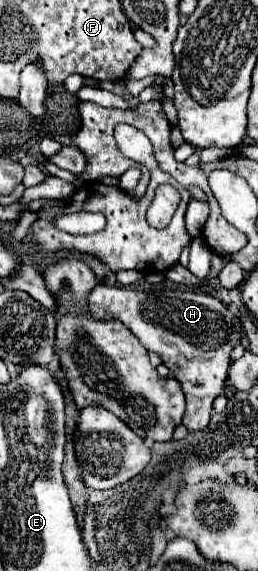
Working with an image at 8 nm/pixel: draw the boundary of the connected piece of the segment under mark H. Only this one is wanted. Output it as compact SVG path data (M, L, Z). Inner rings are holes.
M97 284L87 296L87 314L95 320L121 320L149 352L157 352L183 386L187 400L183 424L191 432L203 430L209 424L211 404L225 386L229 354L241 340L237 312L225 308L209 294L189 290L141 292L125 286Z

